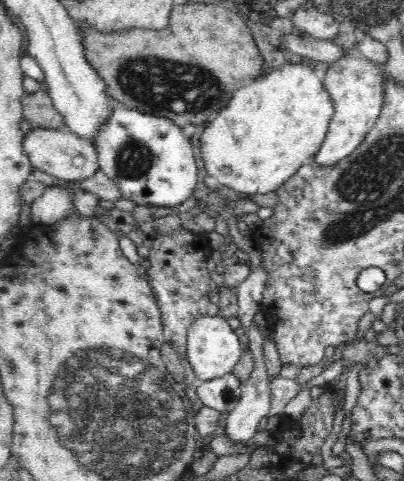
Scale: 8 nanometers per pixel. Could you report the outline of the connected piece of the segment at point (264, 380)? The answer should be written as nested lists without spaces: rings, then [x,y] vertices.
[[[265,357],[257,358],[255,370],[241,387],[241,396],[226,419],[225,435],[233,441],[249,440],[262,429],[270,412],[272,390]]]

